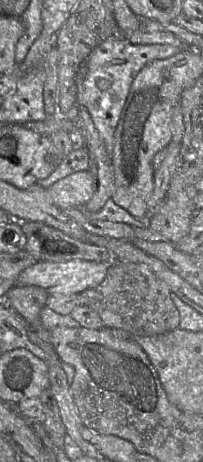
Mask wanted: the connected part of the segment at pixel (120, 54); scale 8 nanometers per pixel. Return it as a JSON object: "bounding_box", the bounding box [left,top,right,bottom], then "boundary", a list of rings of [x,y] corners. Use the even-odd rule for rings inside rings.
{"bounding_box":[76,36,181,157],"boundary":[[[112,36],[101,42],[85,61],[84,76],[76,77],[76,105],[77,107],[86,108],[89,112],[110,157],[114,148],[115,130],[133,80],[148,63],[155,60],[167,59],[176,55],[181,50],[181,48],[167,44],[132,44],[124,36]],[[101,79],[109,81],[111,86],[106,90],[101,90],[98,86],[98,82]]]}

